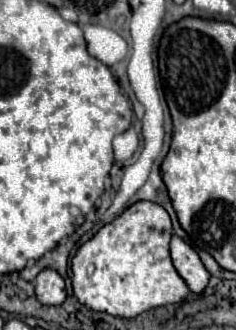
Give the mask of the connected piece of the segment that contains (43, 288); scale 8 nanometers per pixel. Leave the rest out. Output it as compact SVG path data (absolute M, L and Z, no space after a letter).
M44 268L38 274L34 286L38 300L46 306L60 306L66 300L66 284L62 276L52 268Z

